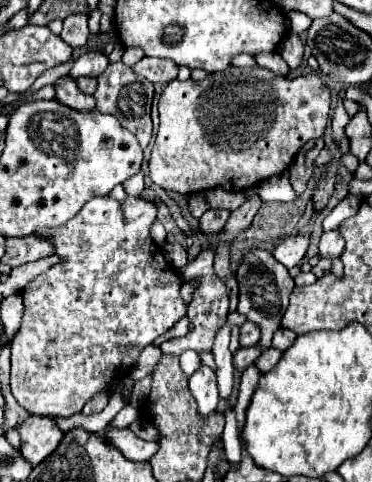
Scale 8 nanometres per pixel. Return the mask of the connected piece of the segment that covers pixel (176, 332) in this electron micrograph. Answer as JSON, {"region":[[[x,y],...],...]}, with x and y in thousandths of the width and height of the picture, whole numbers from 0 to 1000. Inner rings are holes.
{"region":[[[497,656],[489,662],[484,662],[454,687],[449,687],[444,693],[422,699],[411,714],[417,716],[433,716],[449,705],[481,701],[495,695],[500,695],[508,687],[508,664]]]}

